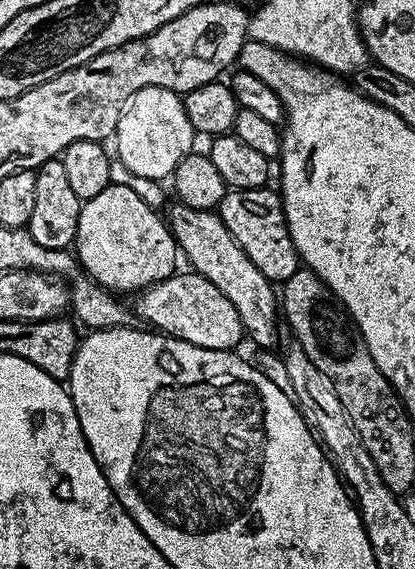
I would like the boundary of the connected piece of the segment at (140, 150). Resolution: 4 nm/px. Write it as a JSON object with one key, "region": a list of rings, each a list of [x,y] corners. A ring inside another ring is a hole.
{"region":[[[144,86],[124,102],[112,137],[116,160],[132,174],[159,182],[173,177],[176,166],[195,147],[196,133],[182,105],[182,96],[160,86]]]}

